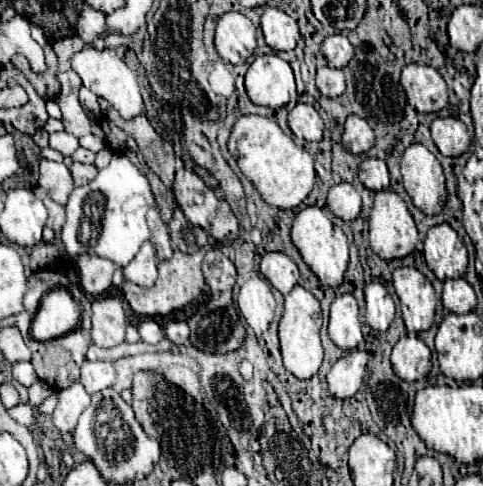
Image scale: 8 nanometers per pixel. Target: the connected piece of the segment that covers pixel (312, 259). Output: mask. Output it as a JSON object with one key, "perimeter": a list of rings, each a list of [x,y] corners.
{"perimeter":[[[311,206],[311,208],[303,208],[293,222],[291,228],[291,240],[297,246],[297,250],[301,252],[303,260],[309,264],[309,268],[319,276],[321,284],[325,286],[337,286],[343,282],[343,274],[347,270],[347,262],[349,262],[349,250],[347,250],[347,236],[343,234],[343,230],[339,226],[335,226],[327,214],[321,212],[321,208]]]}

